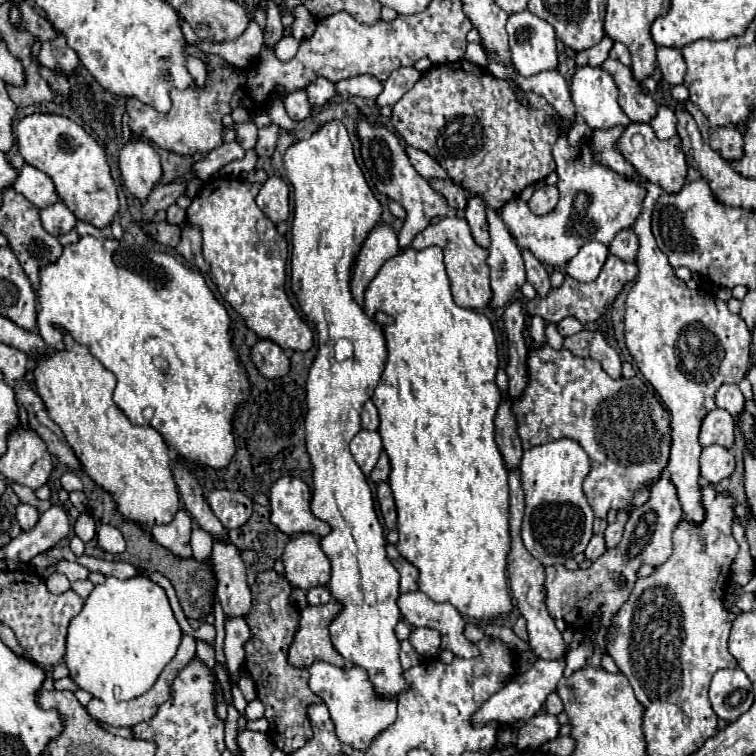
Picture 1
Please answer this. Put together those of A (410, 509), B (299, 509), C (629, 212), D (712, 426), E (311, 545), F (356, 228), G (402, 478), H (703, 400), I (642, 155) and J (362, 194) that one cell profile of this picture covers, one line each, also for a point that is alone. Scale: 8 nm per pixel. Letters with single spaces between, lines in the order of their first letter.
A G
B
C
D
E
F J
H
I

